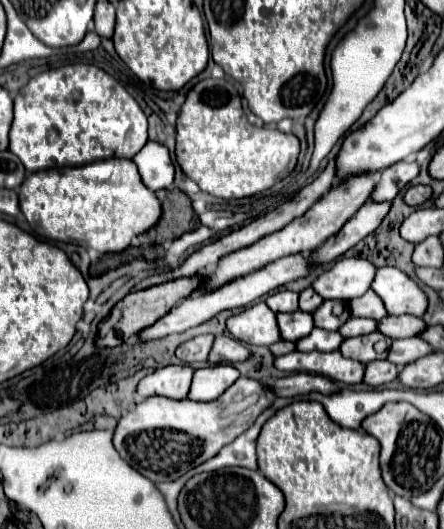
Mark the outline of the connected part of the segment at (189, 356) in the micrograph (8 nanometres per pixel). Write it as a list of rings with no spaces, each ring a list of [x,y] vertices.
[[[198,335],[186,343],[182,343],[176,349],[176,357],[184,363],[196,363],[196,361],[206,361],[208,351],[212,347],[214,335]]]

